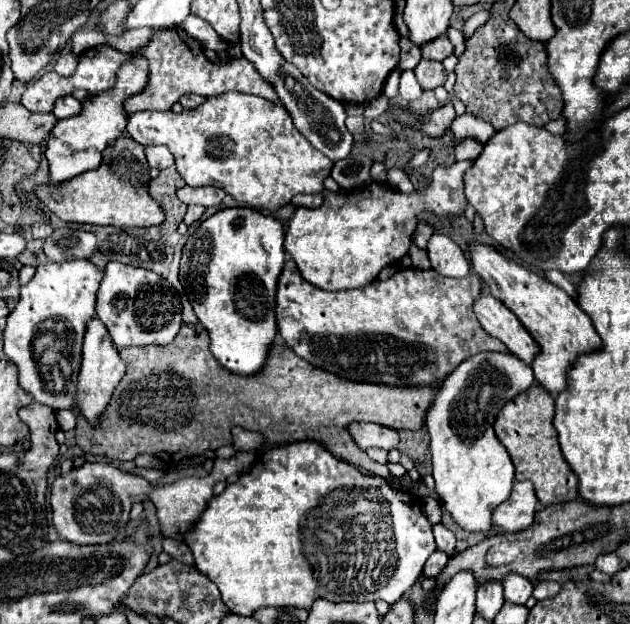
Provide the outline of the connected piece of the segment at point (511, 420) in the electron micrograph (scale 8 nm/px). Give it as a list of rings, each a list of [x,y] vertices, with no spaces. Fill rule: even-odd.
[[[532,386],[526,392],[512,398],[500,410],[494,422],[496,436],[506,446],[516,466],[516,480],[530,480],[534,484],[538,500],[544,506],[578,498],[578,478],[562,456],[558,434],[552,426],[552,418],[554,418],[554,398],[542,386]]]

